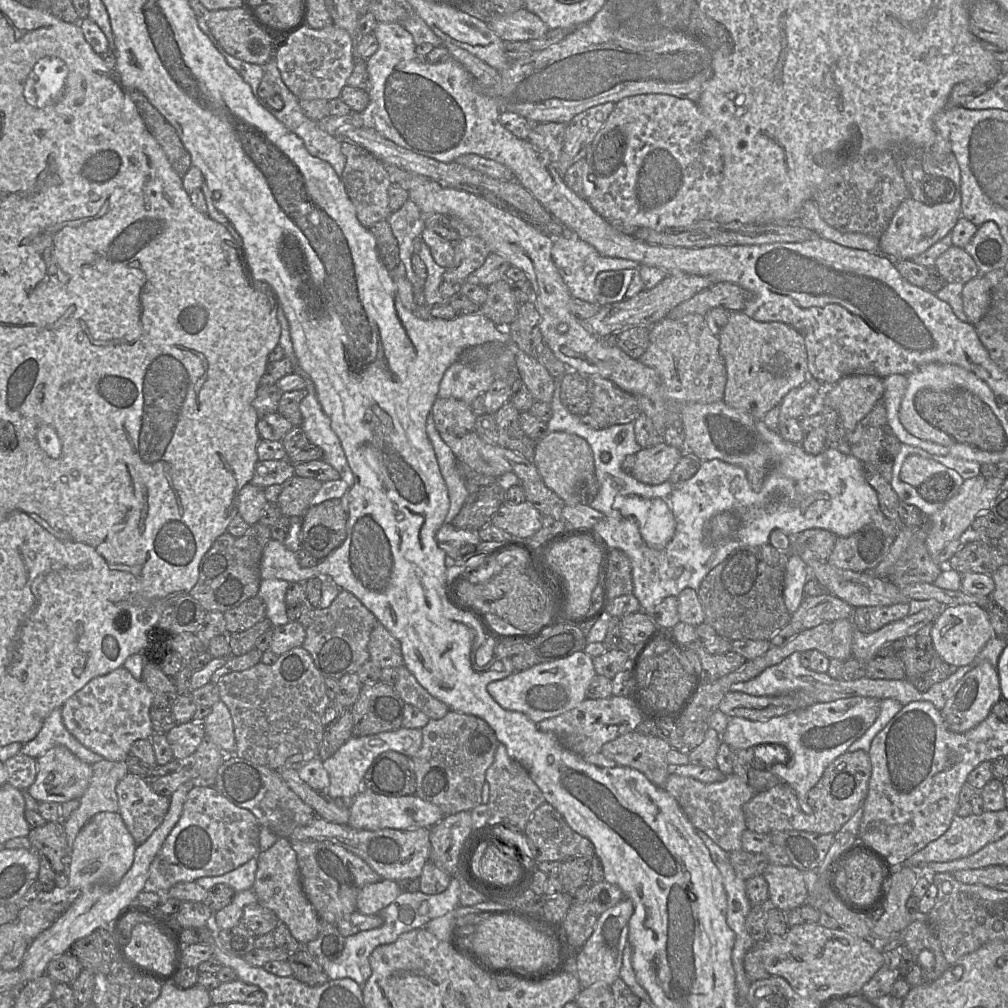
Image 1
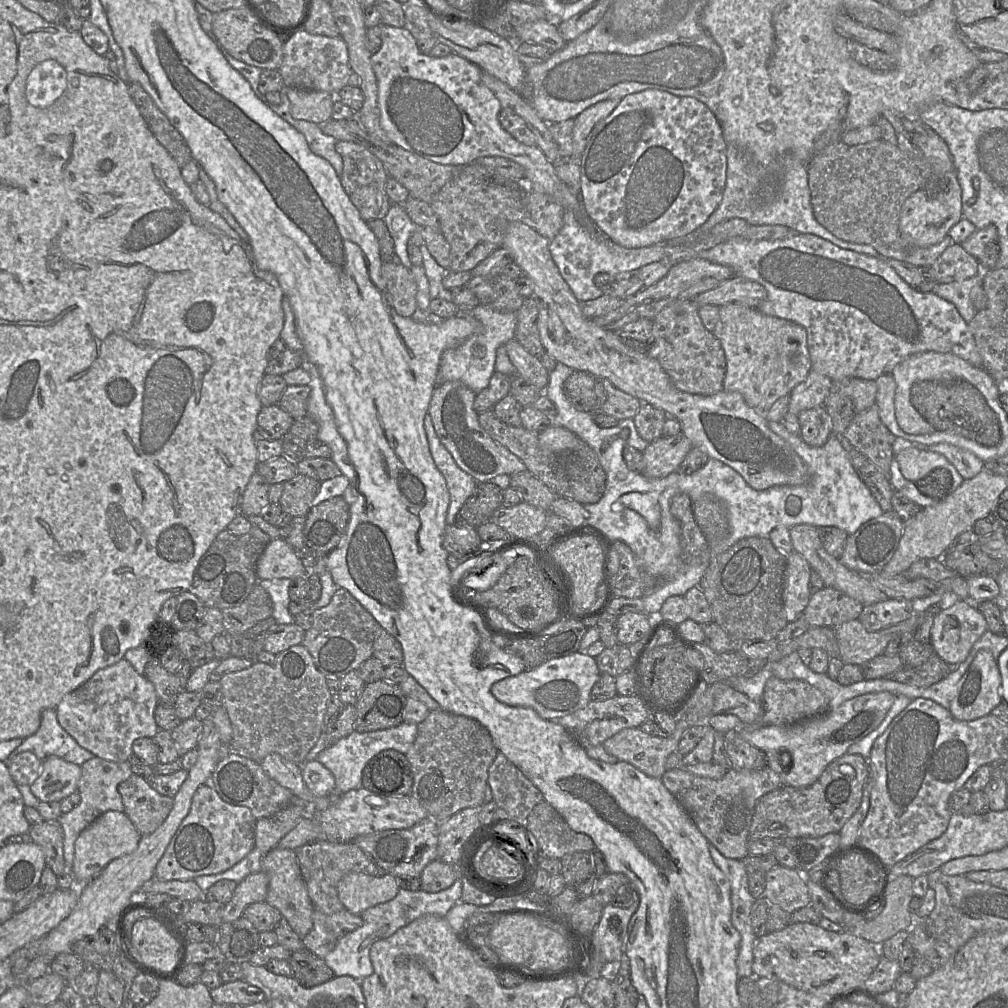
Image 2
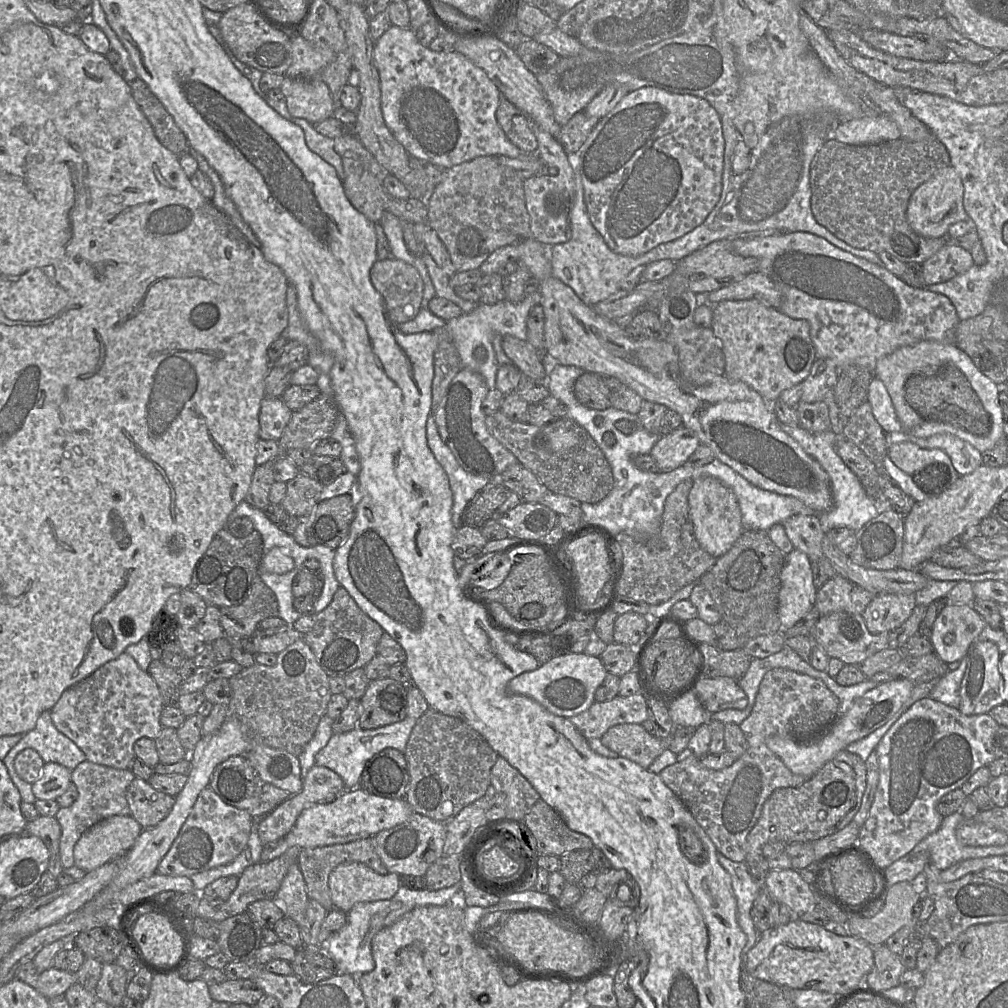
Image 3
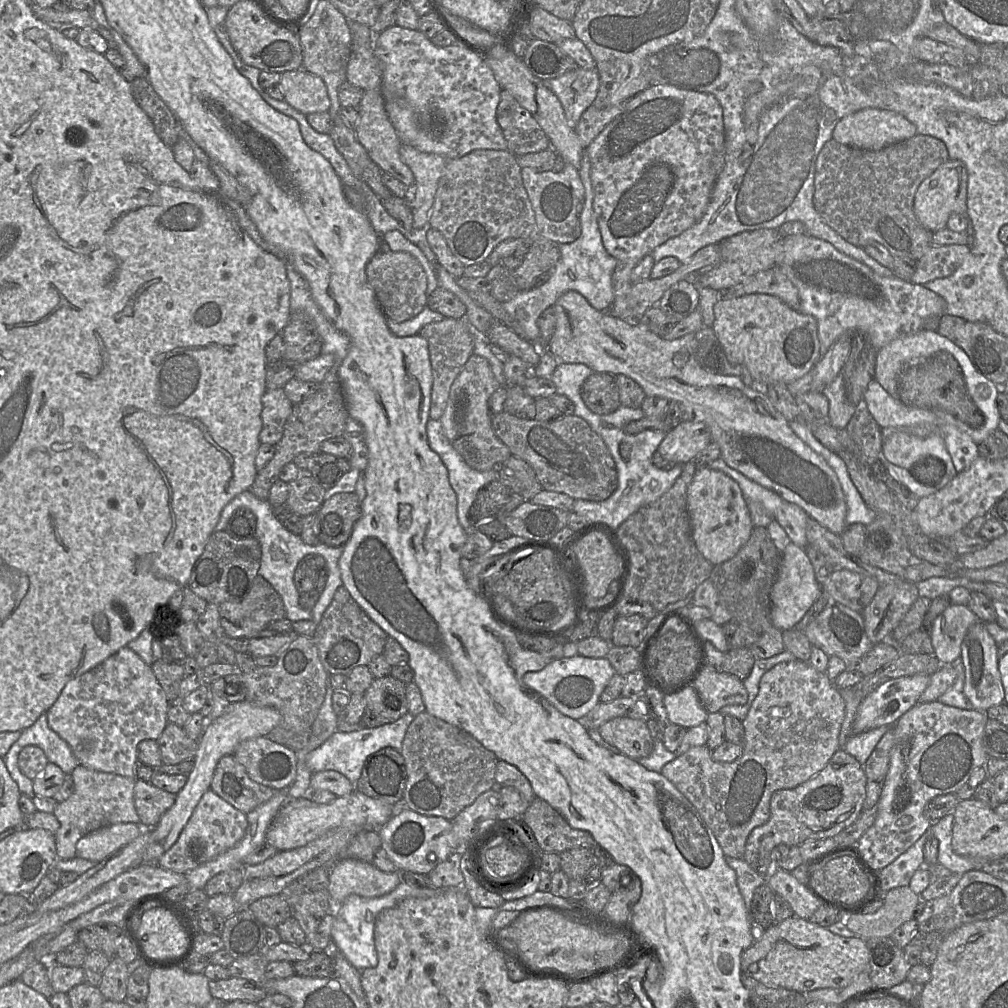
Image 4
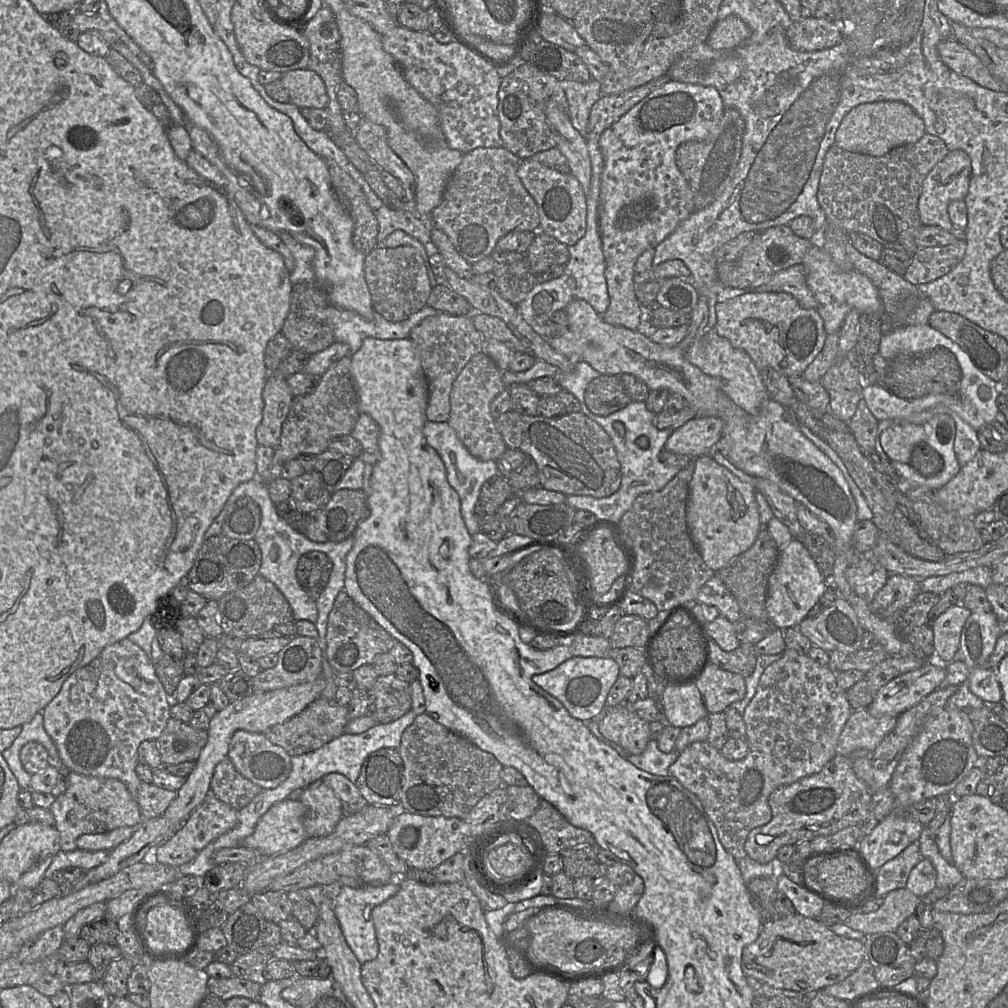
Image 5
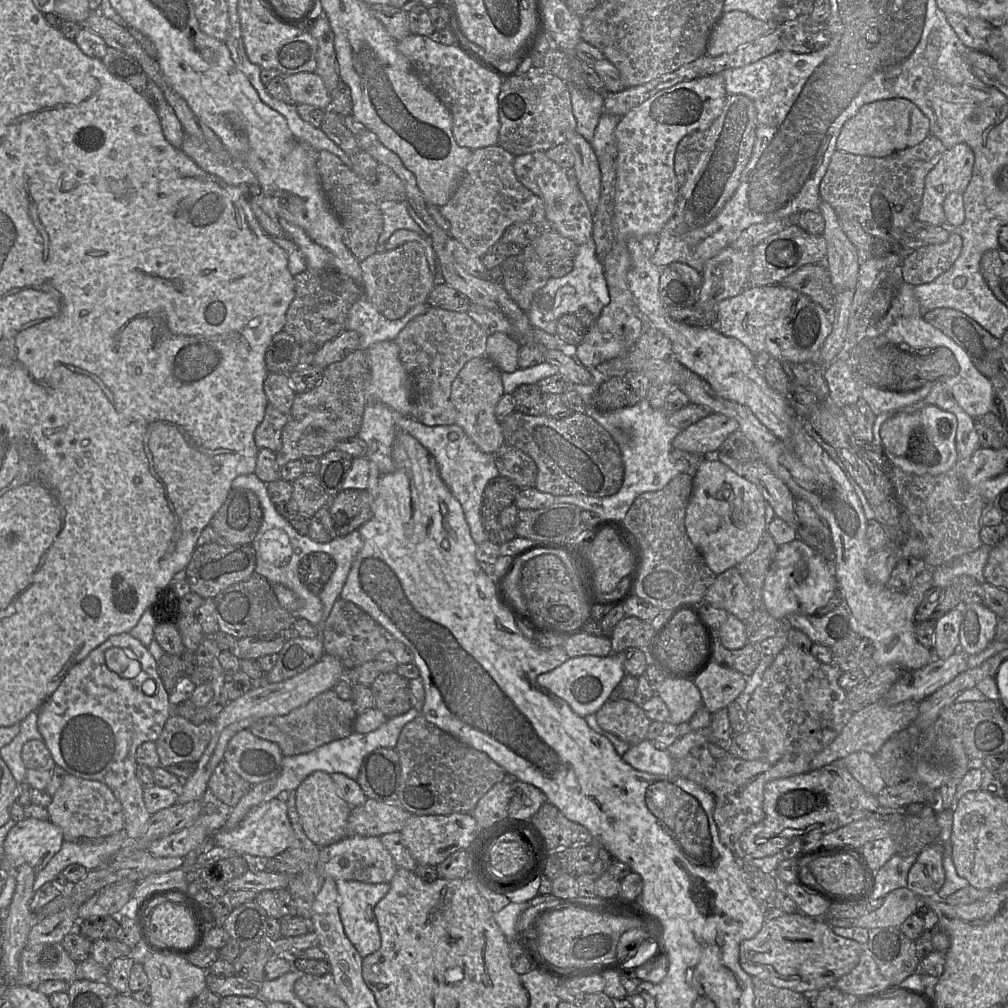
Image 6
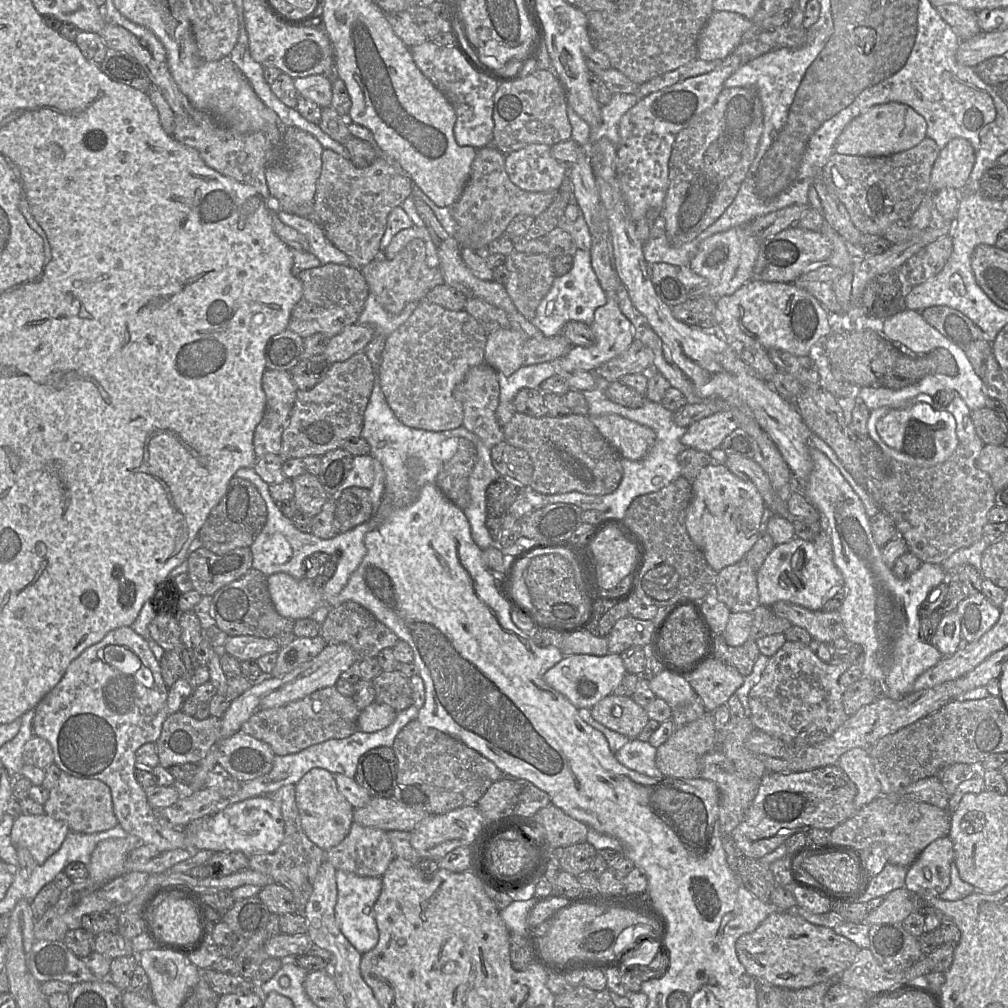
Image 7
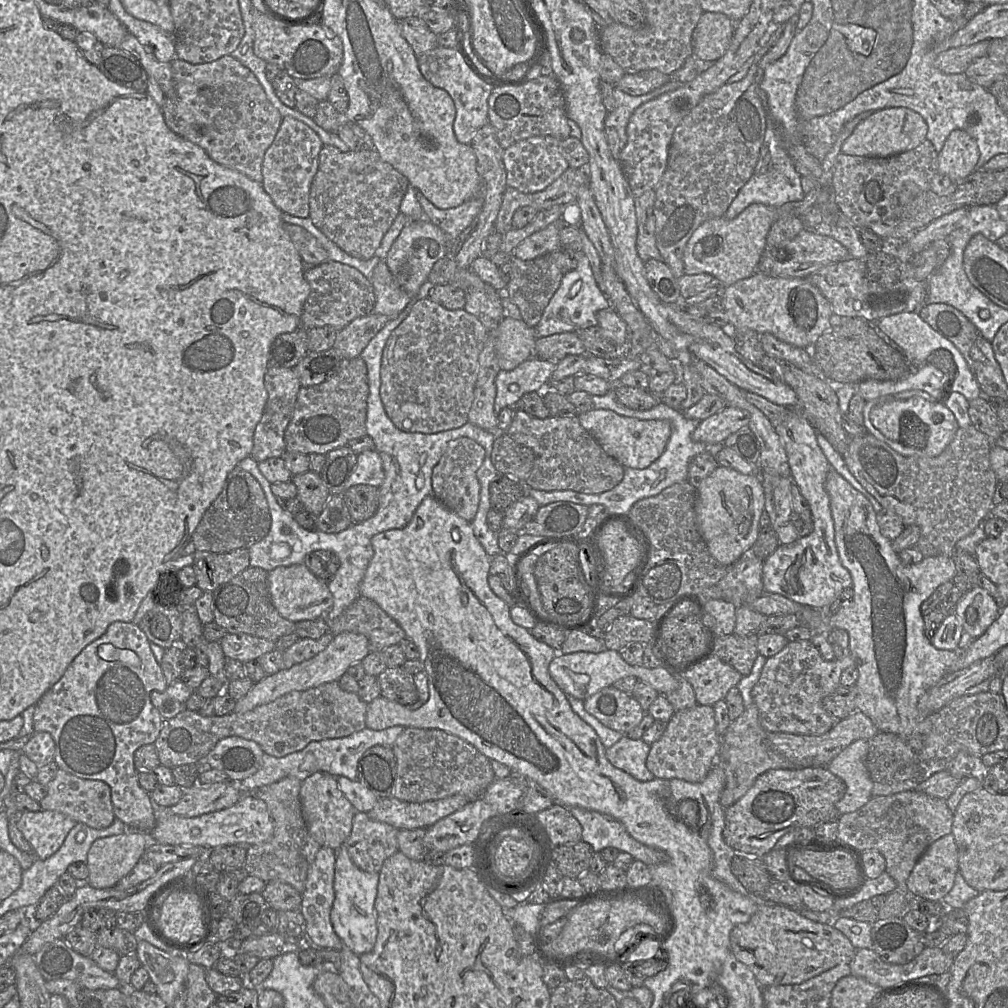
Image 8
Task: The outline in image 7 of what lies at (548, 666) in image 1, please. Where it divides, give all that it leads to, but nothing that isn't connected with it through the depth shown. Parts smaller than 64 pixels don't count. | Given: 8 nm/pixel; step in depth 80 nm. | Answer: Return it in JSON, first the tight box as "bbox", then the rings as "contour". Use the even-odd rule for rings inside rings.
{"bbox":[543,653,627,708],"contour":[[[607,653],[603,656],[573,654],[565,656],[543,675],[543,680],[564,695],[576,708],[592,708],[602,698],[613,693],[627,673],[619,654]]]}

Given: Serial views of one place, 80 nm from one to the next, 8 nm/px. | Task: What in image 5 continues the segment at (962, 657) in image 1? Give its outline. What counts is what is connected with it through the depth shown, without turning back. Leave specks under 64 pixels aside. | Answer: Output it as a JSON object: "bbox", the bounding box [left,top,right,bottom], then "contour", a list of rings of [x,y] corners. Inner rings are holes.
{"bbox":[932,603,971,664],"contour":[[[956,603],[939,615],[932,623],[934,659],[942,664],[954,660],[959,650],[961,632],[971,611]]]}

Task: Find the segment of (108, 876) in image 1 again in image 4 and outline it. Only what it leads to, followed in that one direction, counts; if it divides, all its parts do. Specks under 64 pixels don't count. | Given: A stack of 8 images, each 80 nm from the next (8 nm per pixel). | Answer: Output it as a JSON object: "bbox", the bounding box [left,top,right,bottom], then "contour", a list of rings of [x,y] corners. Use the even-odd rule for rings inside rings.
{"bbox":[76,823,142,863],"contour":[[[118,823],[97,829],[78,840],[76,856],[99,863],[136,839],[142,829],[135,823]]]}

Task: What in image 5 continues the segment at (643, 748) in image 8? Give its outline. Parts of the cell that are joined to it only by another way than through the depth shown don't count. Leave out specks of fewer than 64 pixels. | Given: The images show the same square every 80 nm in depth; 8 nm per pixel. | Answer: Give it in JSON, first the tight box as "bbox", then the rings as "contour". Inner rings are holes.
{"bbox":[627,740,679,776],"contour":[[[649,740],[646,749],[637,755],[627,755],[627,760],[637,768],[648,773],[668,776],[669,767],[679,757],[677,751],[673,750],[669,753],[664,753],[659,750],[657,740]]]}

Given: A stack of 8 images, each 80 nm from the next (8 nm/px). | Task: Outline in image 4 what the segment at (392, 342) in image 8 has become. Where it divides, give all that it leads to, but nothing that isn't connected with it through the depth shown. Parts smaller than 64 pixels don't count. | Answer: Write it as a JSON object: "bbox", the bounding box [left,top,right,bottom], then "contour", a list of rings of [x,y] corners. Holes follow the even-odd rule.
{"bbox":[418,317,475,420],"contour":[[[445,317],[441,321],[425,325],[418,334],[424,337],[428,342],[433,375],[429,418],[439,420],[446,408],[450,388],[454,380],[473,354],[475,333],[466,319]]]}

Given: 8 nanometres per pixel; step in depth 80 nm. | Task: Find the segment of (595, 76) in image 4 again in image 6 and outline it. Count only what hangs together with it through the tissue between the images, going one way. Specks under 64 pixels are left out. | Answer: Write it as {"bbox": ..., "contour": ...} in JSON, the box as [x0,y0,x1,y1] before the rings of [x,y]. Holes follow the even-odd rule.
{"bbox":[568,86,606,143],"contour":[[[569,86],[568,89],[576,120],[575,131],[590,143],[603,112],[606,93],[595,92],[588,87]]]}

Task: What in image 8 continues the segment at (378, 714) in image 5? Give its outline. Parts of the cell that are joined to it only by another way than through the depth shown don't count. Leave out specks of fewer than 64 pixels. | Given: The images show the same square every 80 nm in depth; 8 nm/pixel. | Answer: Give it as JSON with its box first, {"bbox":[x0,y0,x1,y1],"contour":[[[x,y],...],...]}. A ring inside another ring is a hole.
{"bbox":[378,667,418,706],"contour":[[[402,667],[387,668],[378,676],[381,696],[404,706],[418,701],[418,691],[414,675]]]}

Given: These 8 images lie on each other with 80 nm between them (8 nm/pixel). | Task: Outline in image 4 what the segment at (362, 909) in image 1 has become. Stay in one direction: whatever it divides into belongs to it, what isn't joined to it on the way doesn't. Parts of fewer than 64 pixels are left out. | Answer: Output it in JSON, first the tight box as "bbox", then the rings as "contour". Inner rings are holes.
{"bbox":[327,859,401,905],"contour":[[[340,859],[332,866],[327,892],[338,905],[351,894],[367,898],[386,895],[401,881],[401,872],[386,873],[363,860]]]}

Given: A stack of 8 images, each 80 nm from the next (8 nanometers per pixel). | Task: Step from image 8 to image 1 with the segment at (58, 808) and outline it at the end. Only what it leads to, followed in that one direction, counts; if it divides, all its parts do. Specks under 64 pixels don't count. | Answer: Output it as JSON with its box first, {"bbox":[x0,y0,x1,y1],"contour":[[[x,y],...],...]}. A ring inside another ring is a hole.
{"bbox":[62,759,128,855],"contour":[[[104,759],[92,764],[91,768],[92,776],[86,791],[80,797],[79,807],[62,822],[69,855],[77,834],[94,815],[119,810],[116,785],[128,773],[126,762]]]}

